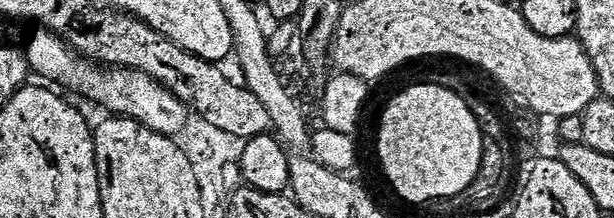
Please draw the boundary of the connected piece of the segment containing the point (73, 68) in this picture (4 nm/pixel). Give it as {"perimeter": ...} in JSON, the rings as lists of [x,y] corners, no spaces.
{"perimeter":[[[38,29],[35,32],[28,43],[28,51],[26,50],[27,66],[33,74],[35,72],[38,76],[92,101],[106,109],[107,114],[134,119],[143,127],[167,137],[175,137],[189,124],[190,113],[185,104],[154,78],[132,69],[107,68],[91,63],[71,51],[61,38],[50,31]]]}

